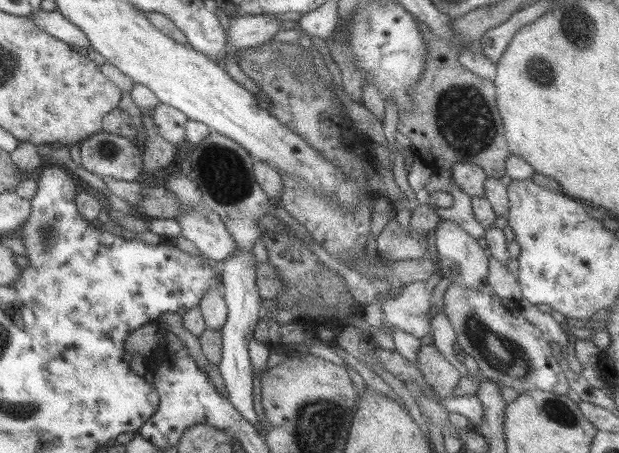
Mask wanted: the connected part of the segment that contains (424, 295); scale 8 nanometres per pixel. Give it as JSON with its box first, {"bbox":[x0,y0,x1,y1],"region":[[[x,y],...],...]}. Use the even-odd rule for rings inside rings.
{"bbox":[382,274,441,339],"region":[[[432,274],[426,281],[420,283],[412,282],[402,286],[399,294],[395,297],[389,297],[382,302],[382,315],[383,321],[386,321],[390,327],[394,327],[396,330],[402,330],[418,339],[428,334],[430,329],[430,310],[431,295],[430,292],[434,289],[434,285],[440,281],[441,274]]]}

